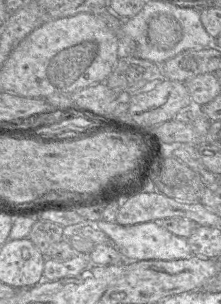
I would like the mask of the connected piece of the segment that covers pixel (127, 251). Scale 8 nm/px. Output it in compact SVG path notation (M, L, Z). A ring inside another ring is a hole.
M83 220L82 225L98 228L110 238L125 261L177 260L189 258L192 253L186 238L176 236L154 221L134 225L120 225L116 222Z

